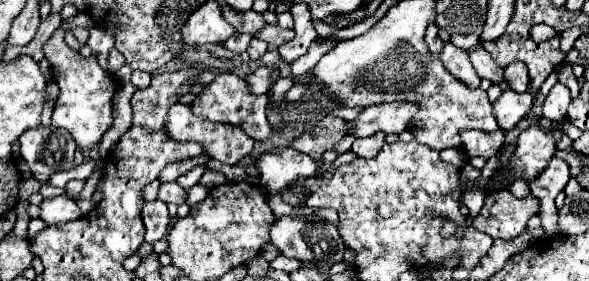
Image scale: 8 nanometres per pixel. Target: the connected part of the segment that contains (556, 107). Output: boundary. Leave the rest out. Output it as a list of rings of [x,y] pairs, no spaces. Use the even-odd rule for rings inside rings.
[[[557,83],[547,99],[545,99],[545,105],[543,105],[543,117],[551,119],[551,121],[561,121],[565,115],[567,115],[567,107],[571,103],[571,91],[563,85],[563,83]]]

